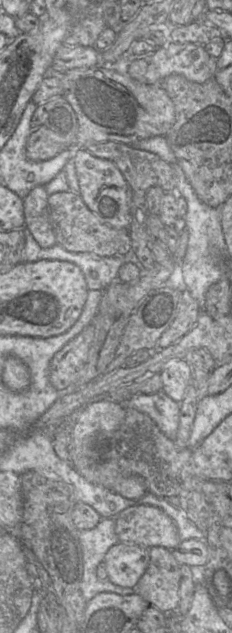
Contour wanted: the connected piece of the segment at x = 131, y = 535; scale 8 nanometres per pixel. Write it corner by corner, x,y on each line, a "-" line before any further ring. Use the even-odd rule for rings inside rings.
132,506
115,518
119,542
146,547
164,547
173,550
182,542
170,516
154,506

